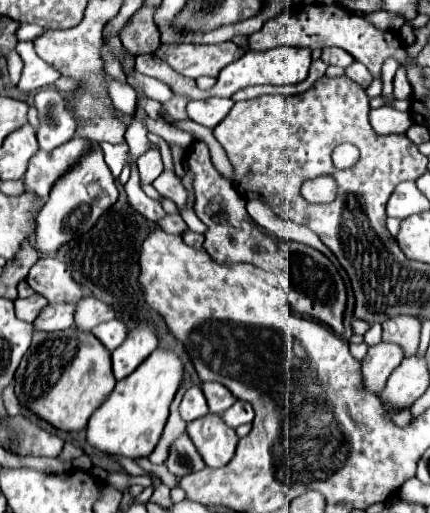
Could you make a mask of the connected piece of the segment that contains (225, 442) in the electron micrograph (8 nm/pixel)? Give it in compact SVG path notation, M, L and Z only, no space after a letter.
M213 413L187 423L187 435L193 439L191 443L195 443L199 455L203 455L203 463L211 469L227 465L239 441L235 429L227 427L221 415Z

